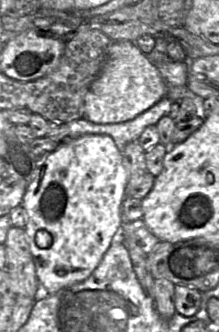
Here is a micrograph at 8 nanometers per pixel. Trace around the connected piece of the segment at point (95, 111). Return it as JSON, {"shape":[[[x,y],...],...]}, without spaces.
{"shape":[[[115,40],[110,43],[100,74],[91,84],[84,102],[84,118],[96,124],[115,124],[134,119],[166,97],[168,84],[159,69],[143,53],[135,41]]]}

